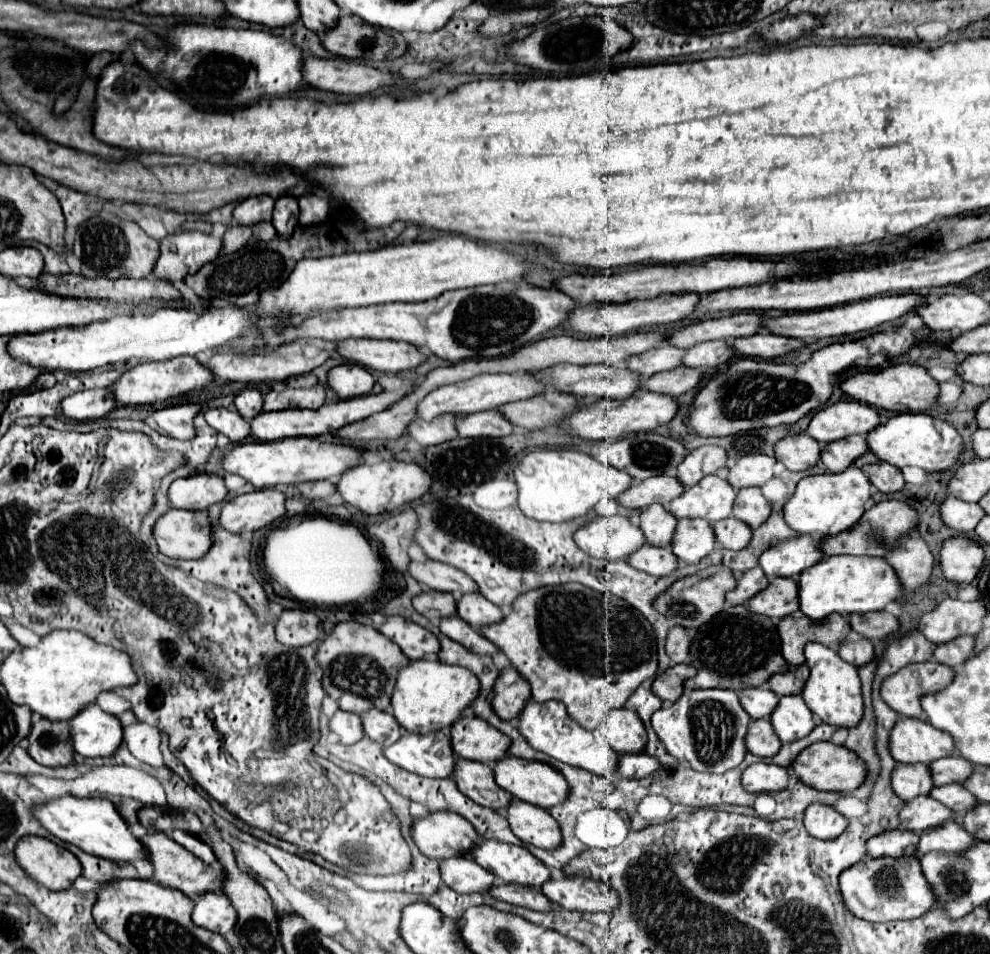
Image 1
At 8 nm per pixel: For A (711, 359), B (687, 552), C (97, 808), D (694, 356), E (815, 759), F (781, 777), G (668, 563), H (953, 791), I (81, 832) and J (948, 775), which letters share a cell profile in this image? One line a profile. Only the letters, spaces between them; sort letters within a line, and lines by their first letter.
A D
B
C I
E
F
G
H
J

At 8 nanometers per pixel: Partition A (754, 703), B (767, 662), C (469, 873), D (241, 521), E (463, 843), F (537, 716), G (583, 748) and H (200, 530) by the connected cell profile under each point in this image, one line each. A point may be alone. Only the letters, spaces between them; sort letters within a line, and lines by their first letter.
A
B
C
D
E
F G
H

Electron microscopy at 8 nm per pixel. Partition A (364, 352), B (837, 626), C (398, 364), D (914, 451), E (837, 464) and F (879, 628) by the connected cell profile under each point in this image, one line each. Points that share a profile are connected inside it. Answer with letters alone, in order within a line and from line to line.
A C
B
D
E
F

